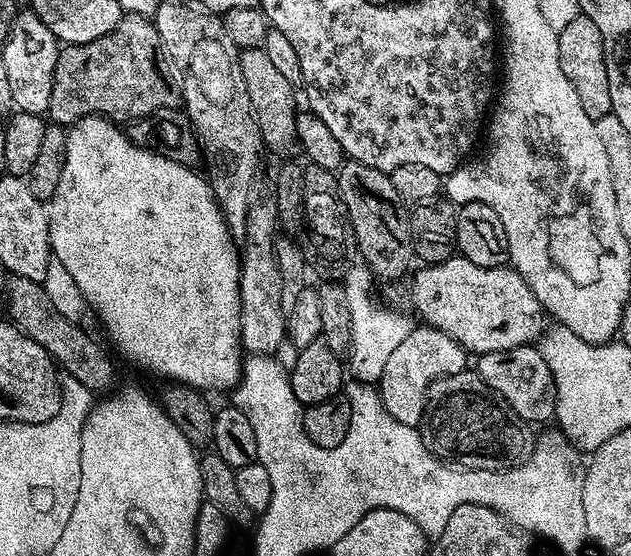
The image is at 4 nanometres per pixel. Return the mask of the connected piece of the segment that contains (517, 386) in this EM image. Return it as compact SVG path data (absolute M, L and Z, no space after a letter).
M528 345L514 347L504 351L494 351L479 355L477 374L483 384L494 391L500 399L504 399L518 415L527 423L538 425L555 417L555 382L553 373L549 373L549 365L545 365L545 357L541 357L538 346Z

